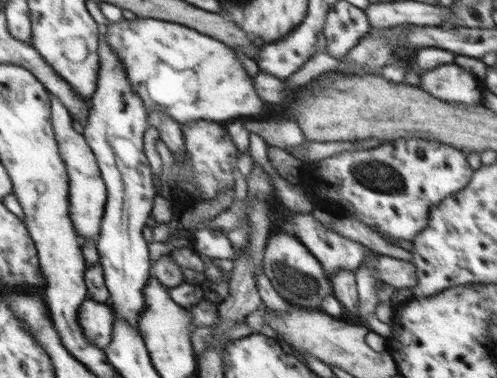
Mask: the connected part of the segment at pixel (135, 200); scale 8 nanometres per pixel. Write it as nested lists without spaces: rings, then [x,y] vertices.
[[[99,34],[99,73],[96,91],[90,99],[90,114],[87,122],[83,125],[83,135],[90,145],[95,159],[97,160],[101,177],[107,188],[107,201],[100,226],[100,234],[97,240],[97,253],[99,263],[103,266],[103,275],[109,295],[108,303],[112,310],[117,312],[126,322],[138,326],[138,319],[142,310],[145,309],[145,298],[143,290],[146,281],[149,280],[148,268],[150,259],[148,254],[148,243],[143,237],[143,231],[147,227],[147,220],[151,216],[154,197],[154,182],[152,181],[152,170],[148,164],[148,159],[144,155],[144,134],[150,126],[147,108],[143,105],[142,99],[134,93],[130,81],[125,75],[125,68],[117,57],[117,54],[109,47],[105,41],[105,35]]]

